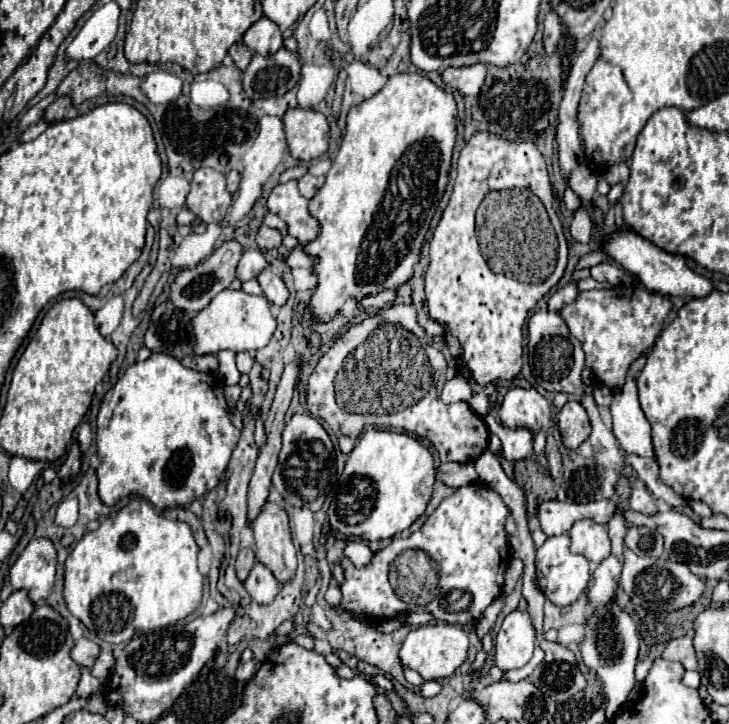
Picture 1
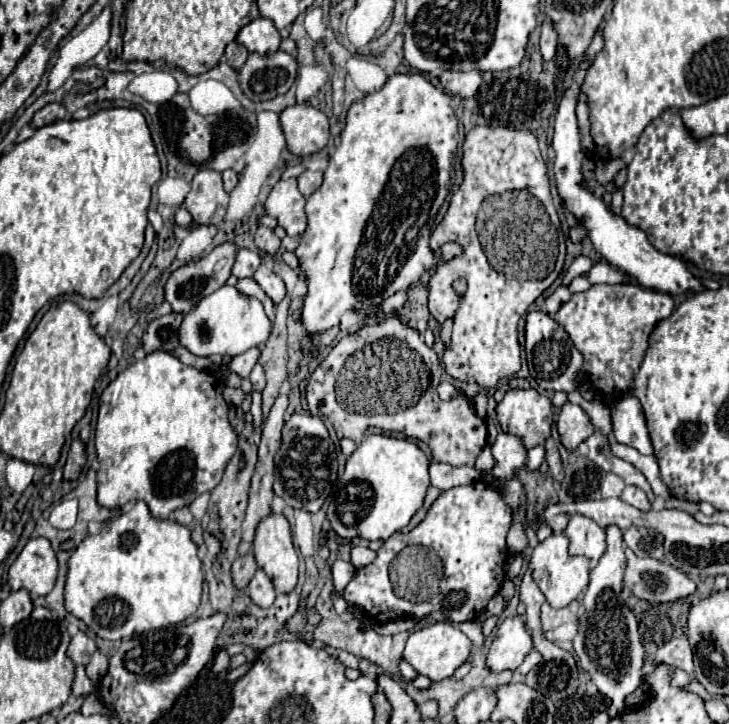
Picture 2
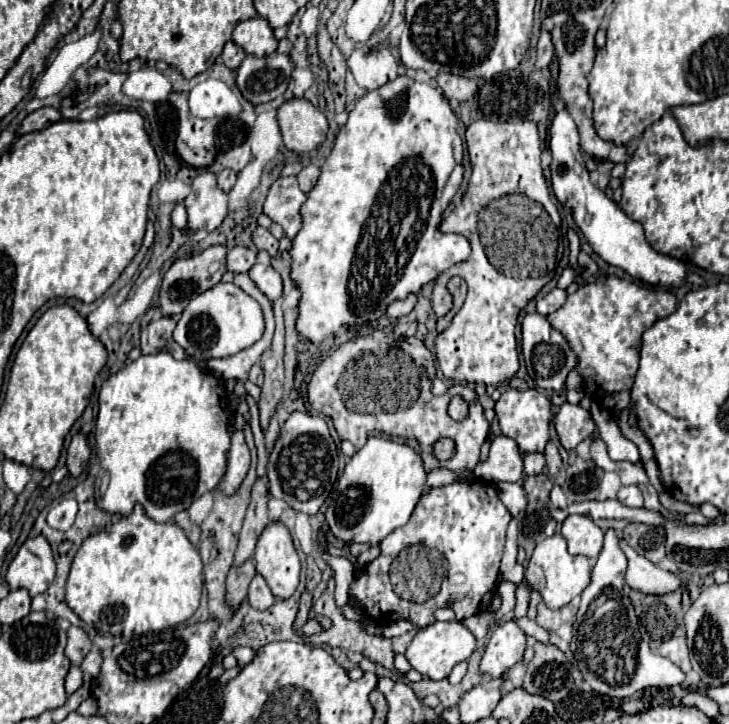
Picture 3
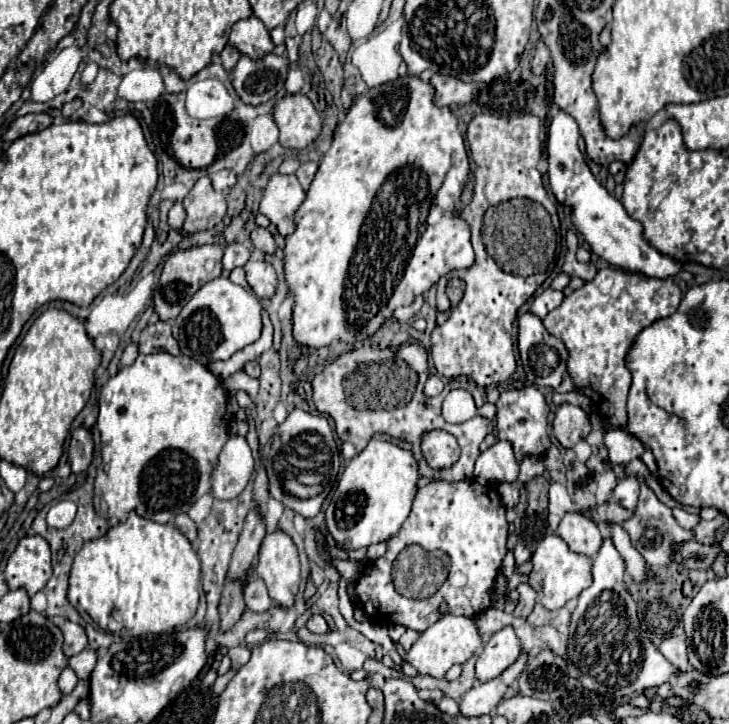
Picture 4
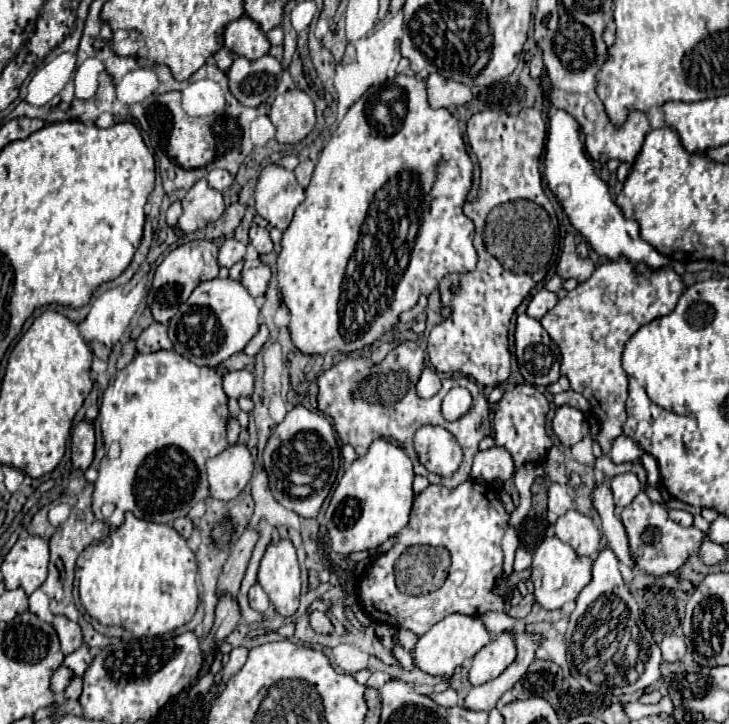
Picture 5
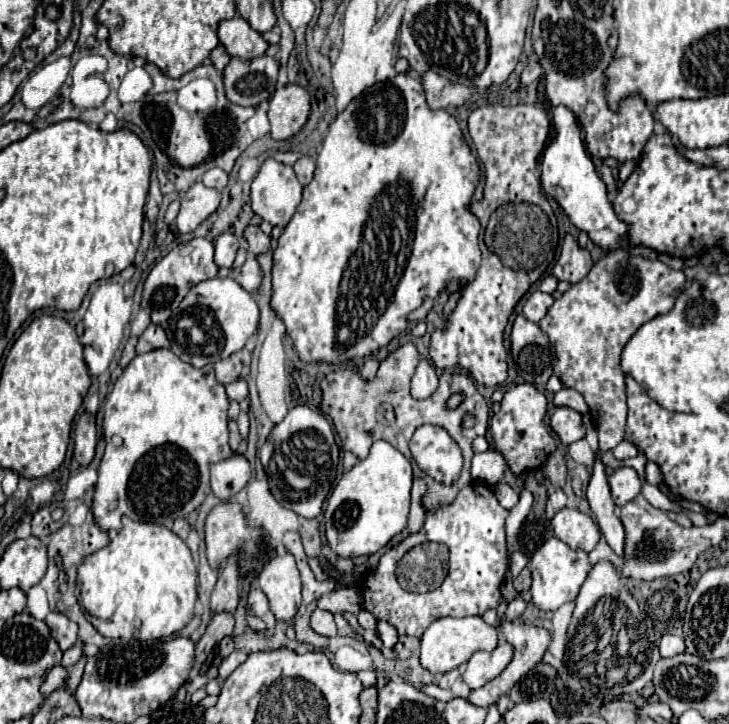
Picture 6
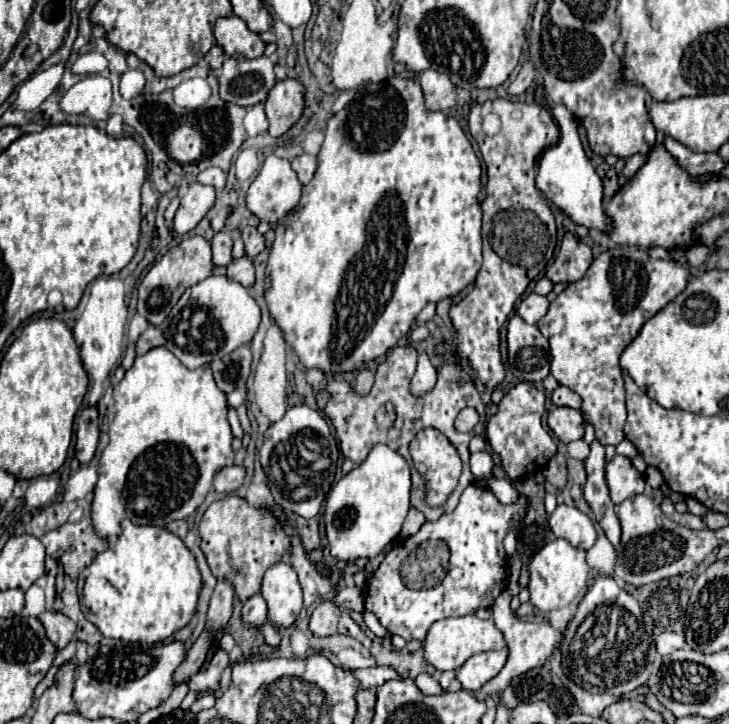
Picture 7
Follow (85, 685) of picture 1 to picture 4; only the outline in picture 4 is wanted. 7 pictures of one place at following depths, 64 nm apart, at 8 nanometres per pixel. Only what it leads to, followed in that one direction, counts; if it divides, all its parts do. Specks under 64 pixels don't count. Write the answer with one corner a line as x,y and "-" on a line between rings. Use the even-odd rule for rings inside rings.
64,668
62,674
58,676
58,688
62,694
70,694
76,682
78,682
78,676
72,672
72,668

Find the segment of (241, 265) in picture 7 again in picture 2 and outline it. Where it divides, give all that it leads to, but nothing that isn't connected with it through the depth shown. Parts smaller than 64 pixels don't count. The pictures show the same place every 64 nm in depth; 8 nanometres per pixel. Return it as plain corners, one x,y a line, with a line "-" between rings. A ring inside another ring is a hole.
260,266
256,272
254,272
254,280
258,282
258,286
272,298
274,304
278,304
284,296
286,296
286,288
284,288
284,282
282,278
272,272
268,266

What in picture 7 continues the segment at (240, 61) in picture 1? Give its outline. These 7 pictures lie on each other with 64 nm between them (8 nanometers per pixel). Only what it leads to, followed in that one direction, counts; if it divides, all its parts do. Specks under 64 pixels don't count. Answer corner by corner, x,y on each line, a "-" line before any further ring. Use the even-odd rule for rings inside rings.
212,46
206,54
204,54
204,60
208,62
208,66
210,66
210,70
212,72
218,72
220,68
222,68
222,62
224,62
224,50
220,48
220,46

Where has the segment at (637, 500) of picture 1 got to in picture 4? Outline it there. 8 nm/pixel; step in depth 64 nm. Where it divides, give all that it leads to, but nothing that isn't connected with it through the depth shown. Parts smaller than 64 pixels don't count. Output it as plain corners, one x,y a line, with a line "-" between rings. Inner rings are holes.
626,476
626,478
620,478
614,486
614,492
612,492
612,500
616,504
620,504
622,508
636,508
636,500
638,500
638,492
640,492
640,484
638,484
638,478
636,476

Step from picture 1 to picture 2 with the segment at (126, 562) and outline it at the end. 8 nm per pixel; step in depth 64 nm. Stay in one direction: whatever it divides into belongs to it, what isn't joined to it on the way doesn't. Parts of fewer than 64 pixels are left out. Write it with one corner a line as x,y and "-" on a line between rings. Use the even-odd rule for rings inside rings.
136,502
116,520
110,520
100,534
86,536
72,554
64,588
66,610
106,640
128,640
134,634
178,624
192,616
200,604
204,572
196,552
198,546
190,540
186,526
174,520
156,520
144,502

